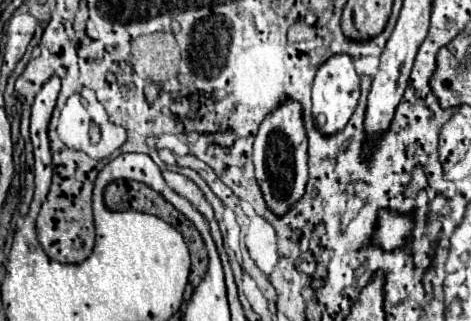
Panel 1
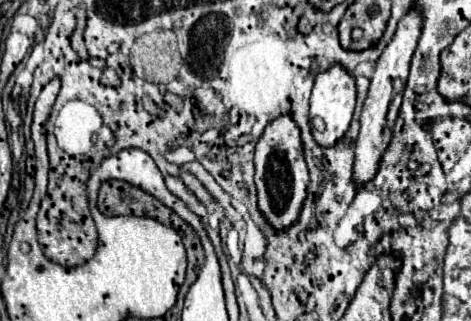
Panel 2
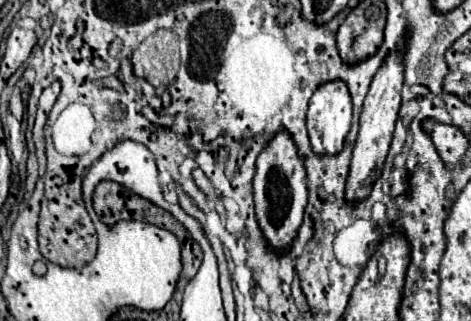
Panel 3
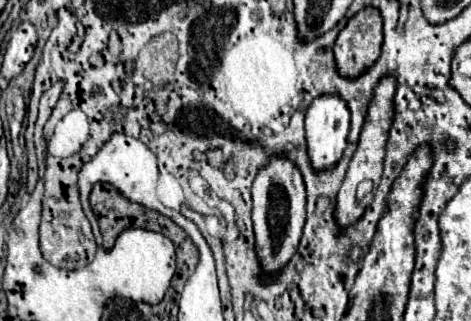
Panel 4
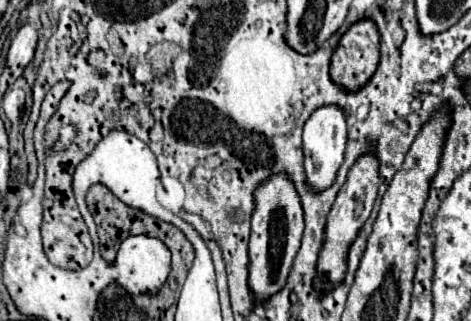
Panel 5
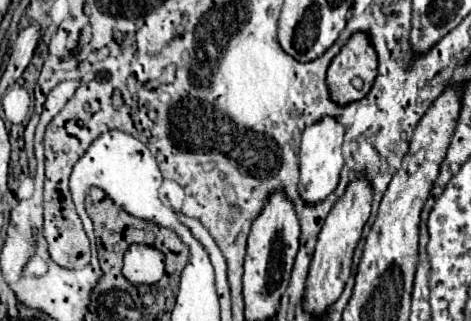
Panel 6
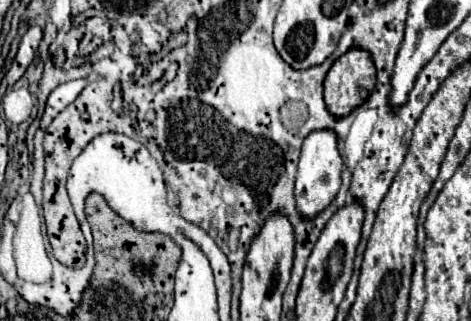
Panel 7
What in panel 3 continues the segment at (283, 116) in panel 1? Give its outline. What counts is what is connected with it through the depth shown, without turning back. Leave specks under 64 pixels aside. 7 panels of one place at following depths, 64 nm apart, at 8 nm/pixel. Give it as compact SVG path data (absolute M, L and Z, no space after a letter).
M288 130L276 132L268 144L262 148L256 160L256 176L254 176L254 202L256 202L256 218L268 242L278 248L286 250L288 244L294 240L296 230L302 224L302 214L306 208L306 168L298 156L296 142Z

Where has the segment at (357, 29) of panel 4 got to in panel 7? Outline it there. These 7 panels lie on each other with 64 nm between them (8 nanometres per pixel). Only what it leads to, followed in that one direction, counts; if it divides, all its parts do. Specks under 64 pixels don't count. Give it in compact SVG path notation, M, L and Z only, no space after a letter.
M350 48L344 56L340 56L332 68L328 70L328 76L324 80L324 100L328 104L328 110L334 116L346 116L352 108L360 106L372 92L376 84L376 66L372 64L372 56L364 52L364 48Z

